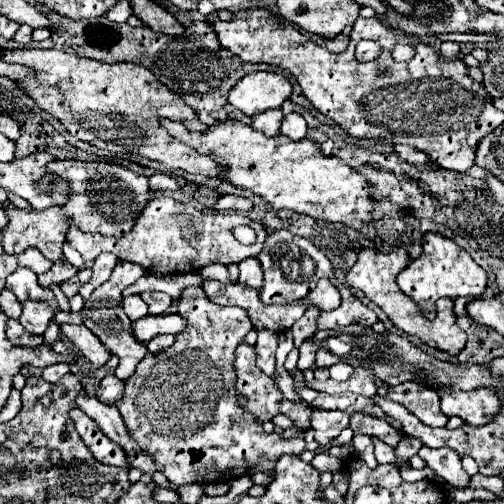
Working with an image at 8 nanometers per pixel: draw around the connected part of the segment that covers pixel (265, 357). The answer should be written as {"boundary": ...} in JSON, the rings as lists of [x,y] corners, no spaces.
{"boundary":[[[258,329],[258,341],[256,341],[256,355],[258,355],[258,367],[274,377],[274,353],[278,347],[278,333],[272,329]]]}

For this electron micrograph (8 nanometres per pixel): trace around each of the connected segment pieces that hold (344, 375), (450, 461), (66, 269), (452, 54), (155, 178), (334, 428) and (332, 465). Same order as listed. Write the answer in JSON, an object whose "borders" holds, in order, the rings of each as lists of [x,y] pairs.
{"borders":[[[[336,363],[336,365],[332,365],[328,371],[330,371],[330,377],[332,377],[334,381],[346,381],[346,379],[352,375],[353,367],[346,365],[346,363]]],[[[422,447],[418,451],[418,455],[426,461],[426,465],[438,475],[442,477],[446,483],[458,487],[458,489],[466,489],[470,487],[470,475],[462,469],[460,457],[456,455],[456,451],[452,449],[432,449],[432,447]]],[[[54,263],[50,271],[38,275],[38,283],[40,283],[42,287],[50,287],[50,285],[54,285],[54,283],[60,285],[60,283],[64,283],[66,279],[70,279],[74,273],[76,273],[76,267],[72,267],[70,263]]],[[[444,41],[444,43],[440,43],[440,55],[444,59],[456,59],[460,55],[460,49],[462,49],[462,45],[456,43],[456,41]]],[[[154,173],[150,177],[150,189],[152,191],[178,191],[178,183],[174,177],[168,177],[164,173]]],[[[314,409],[312,429],[315,431],[315,440],[318,441],[318,445],[330,445],[330,441],[338,437],[344,427],[350,425],[350,417],[352,413],[344,413],[344,411]]],[[[320,451],[320,453],[316,453],[316,457],[312,459],[312,467],[314,467],[316,471],[320,471],[320,473],[324,473],[324,471],[336,473],[336,471],[342,469],[342,459],[340,459],[340,457],[334,457],[334,455],[326,453],[326,451]]]]}

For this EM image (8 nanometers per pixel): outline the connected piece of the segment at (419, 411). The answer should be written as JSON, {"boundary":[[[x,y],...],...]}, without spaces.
{"boundary":[[[406,381],[398,387],[384,385],[378,389],[378,393],[408,407],[408,411],[412,411],[422,423],[430,427],[444,427],[448,423],[448,417],[440,411],[440,397],[432,387],[424,387],[416,381]]]}

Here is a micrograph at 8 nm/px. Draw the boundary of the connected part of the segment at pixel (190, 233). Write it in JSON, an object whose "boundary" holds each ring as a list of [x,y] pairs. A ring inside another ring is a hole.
{"boundary":[[[154,197],[144,215],[136,219],[136,227],[124,235],[124,237],[104,237],[98,233],[82,233],[76,227],[70,227],[66,239],[68,243],[82,255],[82,259],[94,261],[100,253],[110,251],[122,261],[138,263],[144,271],[148,273],[160,273],[160,275],[170,275],[170,273],[190,273],[190,271],[200,271],[202,267],[210,263],[240,263],[246,257],[258,257],[258,253],[264,247],[264,239],[268,237],[268,231],[264,225],[252,221],[246,215],[214,215],[214,213],[204,213],[198,211],[190,205],[178,203],[172,197]],[[236,225],[250,225],[256,229],[256,243],[252,247],[246,247],[238,243],[232,235],[232,227]]]}

